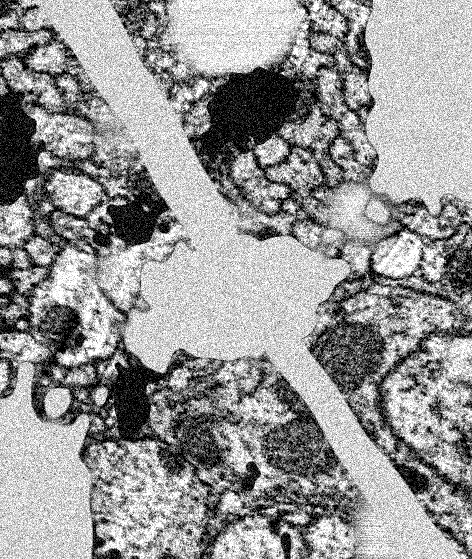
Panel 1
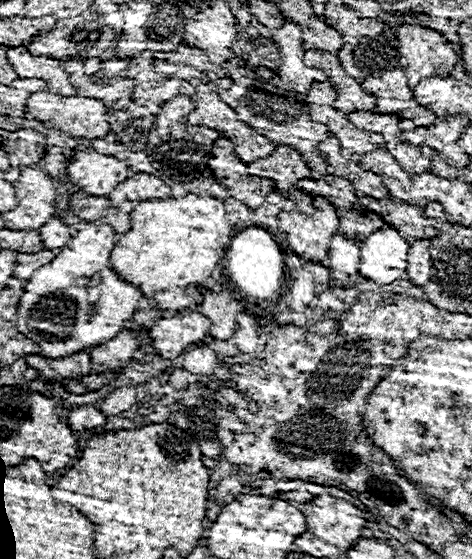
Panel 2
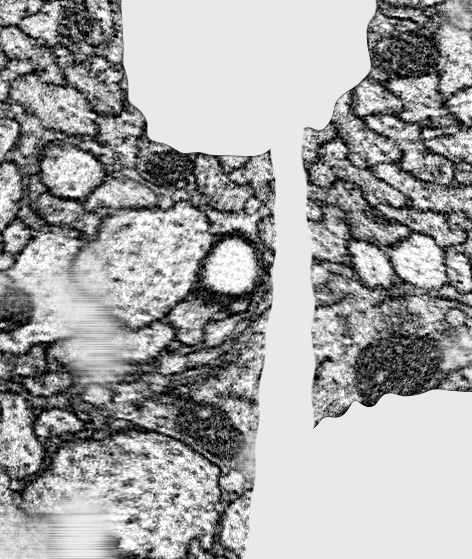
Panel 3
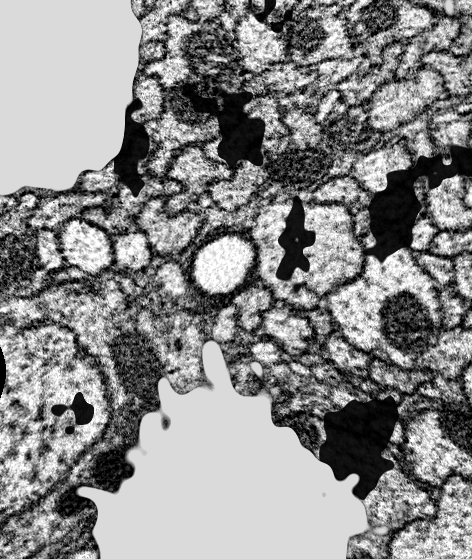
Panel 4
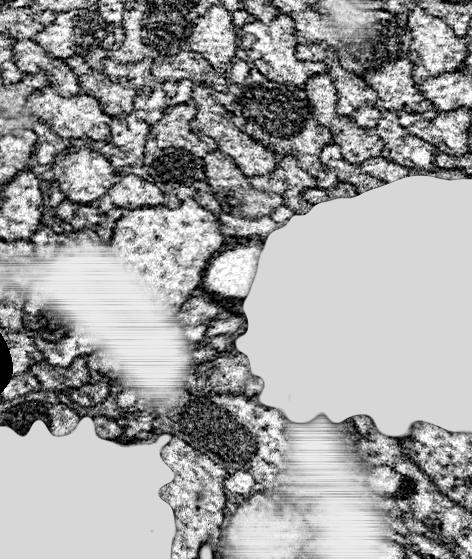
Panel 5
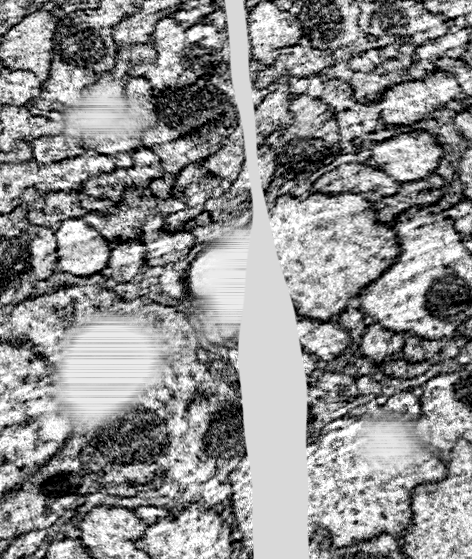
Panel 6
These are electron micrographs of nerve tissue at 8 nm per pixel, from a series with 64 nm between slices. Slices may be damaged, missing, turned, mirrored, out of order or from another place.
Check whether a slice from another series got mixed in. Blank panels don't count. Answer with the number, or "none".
none

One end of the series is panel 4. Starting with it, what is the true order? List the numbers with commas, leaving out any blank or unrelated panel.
4, 2, 1, 6, 3, 5

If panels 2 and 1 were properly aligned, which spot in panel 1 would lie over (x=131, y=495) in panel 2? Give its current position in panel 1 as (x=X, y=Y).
(x=126, y=499)

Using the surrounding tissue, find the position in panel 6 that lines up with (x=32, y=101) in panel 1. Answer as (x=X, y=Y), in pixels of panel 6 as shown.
(x=438, y=67)

